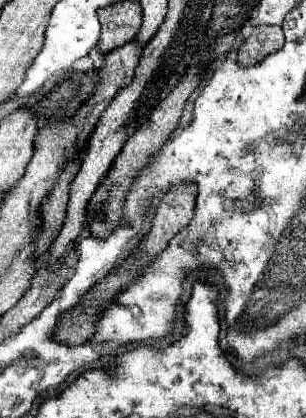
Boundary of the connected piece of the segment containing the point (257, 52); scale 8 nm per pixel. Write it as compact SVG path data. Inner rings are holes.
M255 26L249 38L241 44L237 52L237 62L241 66L259 64L265 56L279 52L283 46L281 26Z

